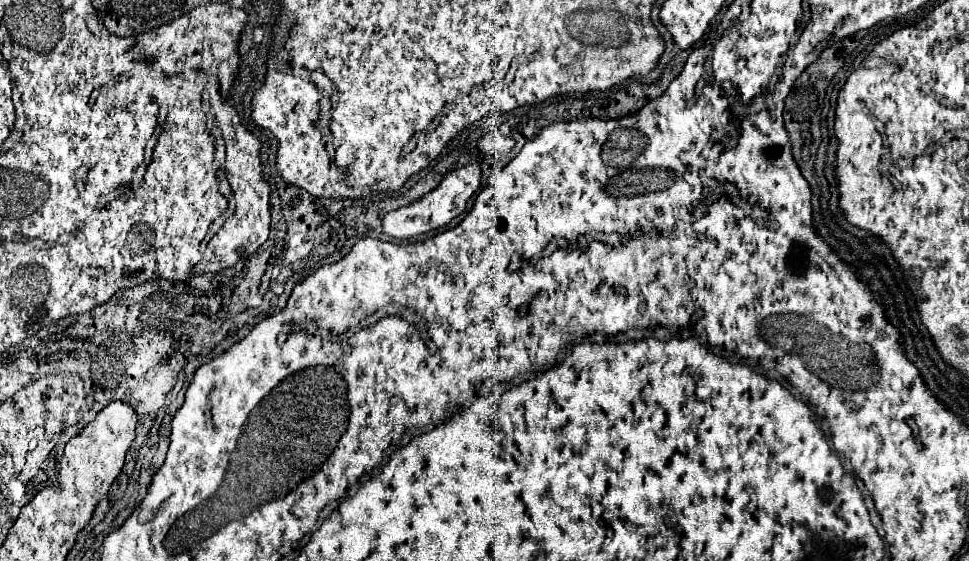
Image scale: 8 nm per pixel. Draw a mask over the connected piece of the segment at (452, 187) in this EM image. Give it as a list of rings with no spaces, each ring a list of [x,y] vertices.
[[[466,164],[462,168],[456,168],[456,170],[448,172],[442,178],[442,182],[434,190],[424,194],[420,200],[408,204],[404,208],[398,208],[394,212],[388,212],[382,220],[382,232],[396,240],[406,240],[406,238],[442,228],[466,210],[466,202],[478,190],[478,186],[480,186],[480,166],[478,164]]]

